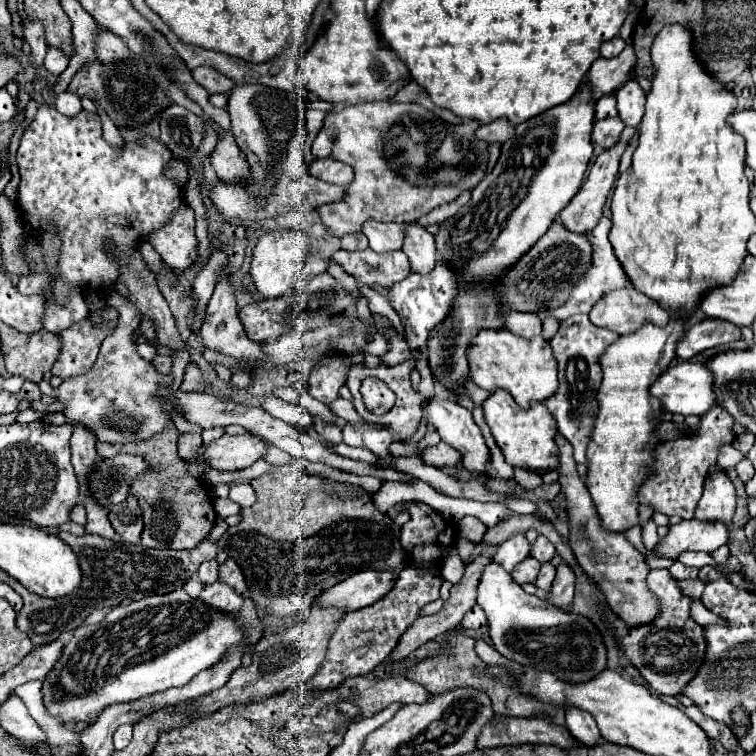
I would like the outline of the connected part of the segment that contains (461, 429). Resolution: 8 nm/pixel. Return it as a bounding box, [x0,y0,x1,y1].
[423,398,489,472]

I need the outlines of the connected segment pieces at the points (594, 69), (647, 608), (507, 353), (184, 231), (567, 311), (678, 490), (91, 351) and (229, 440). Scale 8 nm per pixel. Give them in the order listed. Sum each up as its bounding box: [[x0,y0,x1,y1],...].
[[587,42,649,98],[555,434,659,626],[467,328,557,408],[149,210,197,270],[545,216,633,320],[639,406,735,520],[51,318,111,380],[199,434,269,470]]

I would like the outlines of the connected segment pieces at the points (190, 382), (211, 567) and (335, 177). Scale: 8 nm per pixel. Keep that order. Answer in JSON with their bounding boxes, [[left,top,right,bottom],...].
[[183,362,211,390],[199,560,219,584],[309,158,353,186]]

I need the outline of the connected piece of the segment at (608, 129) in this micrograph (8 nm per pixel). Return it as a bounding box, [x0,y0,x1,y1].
[593,116,625,148]

